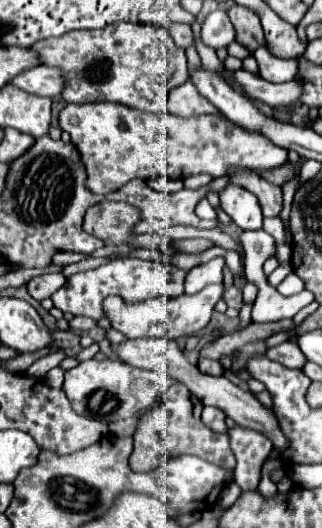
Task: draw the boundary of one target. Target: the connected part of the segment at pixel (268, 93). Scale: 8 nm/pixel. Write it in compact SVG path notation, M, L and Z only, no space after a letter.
M237 70L235 72L235 80L245 88L245 92L257 100L263 100L269 106L275 104L297 104L301 98L301 90L303 90L303 80L301 78L293 78L289 82L281 82L281 84L273 84L267 82L259 76L253 76L247 70Z

